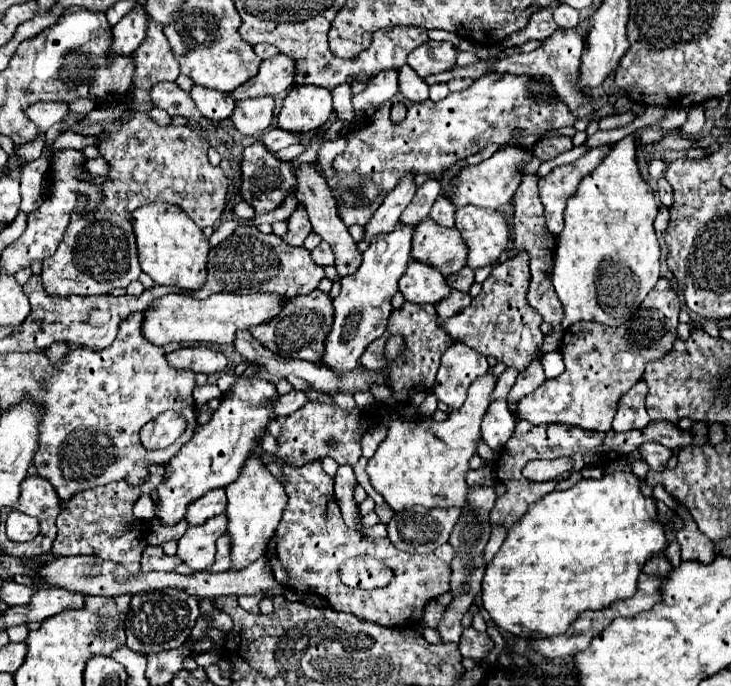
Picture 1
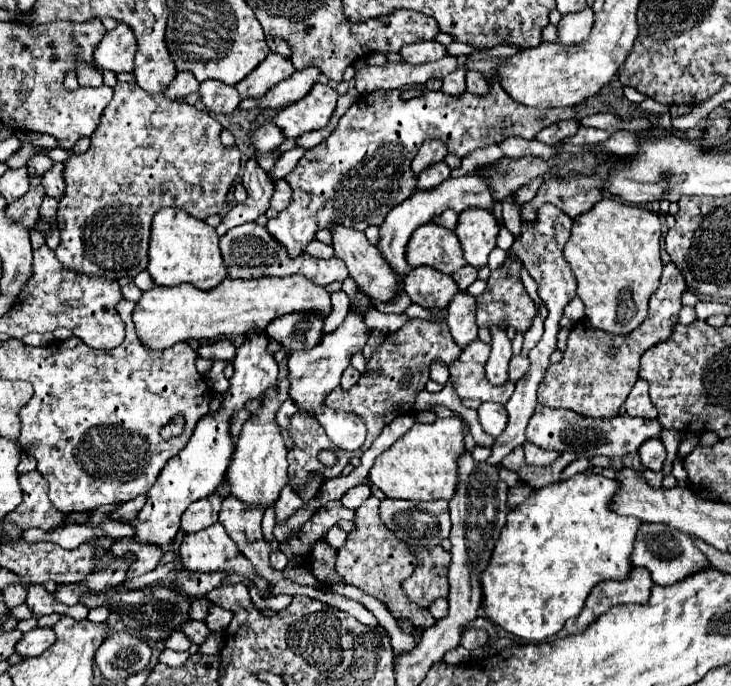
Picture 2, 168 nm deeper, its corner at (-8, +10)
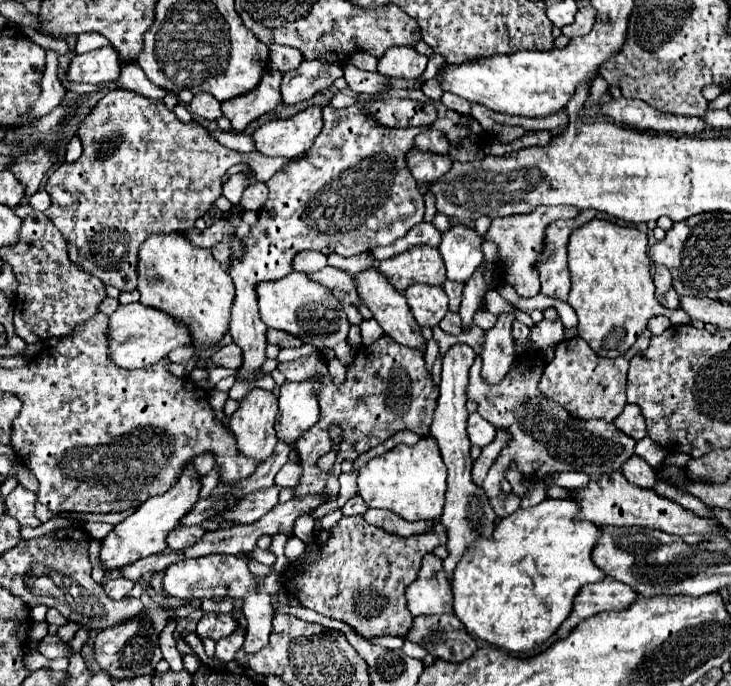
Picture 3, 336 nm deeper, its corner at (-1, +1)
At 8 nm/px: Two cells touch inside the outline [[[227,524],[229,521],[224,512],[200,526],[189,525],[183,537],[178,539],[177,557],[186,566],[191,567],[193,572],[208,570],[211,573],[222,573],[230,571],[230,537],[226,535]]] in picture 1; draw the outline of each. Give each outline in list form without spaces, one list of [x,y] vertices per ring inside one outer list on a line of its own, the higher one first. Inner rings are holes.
[[[224,512],[200,526],[189,525],[183,537],[178,539],[177,557],[193,572],[208,570],[215,559],[216,541],[226,534],[227,524]]]
[[[223,535],[216,541],[215,559],[211,567],[208,567],[208,572],[222,573],[230,571],[230,537]]]

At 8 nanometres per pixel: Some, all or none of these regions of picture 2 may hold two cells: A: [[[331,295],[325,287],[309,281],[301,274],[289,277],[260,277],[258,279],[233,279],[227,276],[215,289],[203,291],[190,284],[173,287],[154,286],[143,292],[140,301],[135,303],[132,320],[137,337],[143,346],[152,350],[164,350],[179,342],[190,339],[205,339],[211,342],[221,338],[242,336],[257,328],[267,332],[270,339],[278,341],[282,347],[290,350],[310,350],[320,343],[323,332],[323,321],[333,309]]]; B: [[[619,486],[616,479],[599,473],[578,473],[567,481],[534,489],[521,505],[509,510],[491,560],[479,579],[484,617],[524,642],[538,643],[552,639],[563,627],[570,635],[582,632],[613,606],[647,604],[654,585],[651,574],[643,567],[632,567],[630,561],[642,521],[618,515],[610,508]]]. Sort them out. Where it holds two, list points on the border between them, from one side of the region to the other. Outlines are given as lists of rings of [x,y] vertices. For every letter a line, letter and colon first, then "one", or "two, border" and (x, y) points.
A: two, border (323, 320), (311, 311), (290, 312), (274, 319), (264, 330)
B: two, border (632, 567), (623, 579), (608, 579), (598, 583), (588, 593), (582, 609), (564, 626)

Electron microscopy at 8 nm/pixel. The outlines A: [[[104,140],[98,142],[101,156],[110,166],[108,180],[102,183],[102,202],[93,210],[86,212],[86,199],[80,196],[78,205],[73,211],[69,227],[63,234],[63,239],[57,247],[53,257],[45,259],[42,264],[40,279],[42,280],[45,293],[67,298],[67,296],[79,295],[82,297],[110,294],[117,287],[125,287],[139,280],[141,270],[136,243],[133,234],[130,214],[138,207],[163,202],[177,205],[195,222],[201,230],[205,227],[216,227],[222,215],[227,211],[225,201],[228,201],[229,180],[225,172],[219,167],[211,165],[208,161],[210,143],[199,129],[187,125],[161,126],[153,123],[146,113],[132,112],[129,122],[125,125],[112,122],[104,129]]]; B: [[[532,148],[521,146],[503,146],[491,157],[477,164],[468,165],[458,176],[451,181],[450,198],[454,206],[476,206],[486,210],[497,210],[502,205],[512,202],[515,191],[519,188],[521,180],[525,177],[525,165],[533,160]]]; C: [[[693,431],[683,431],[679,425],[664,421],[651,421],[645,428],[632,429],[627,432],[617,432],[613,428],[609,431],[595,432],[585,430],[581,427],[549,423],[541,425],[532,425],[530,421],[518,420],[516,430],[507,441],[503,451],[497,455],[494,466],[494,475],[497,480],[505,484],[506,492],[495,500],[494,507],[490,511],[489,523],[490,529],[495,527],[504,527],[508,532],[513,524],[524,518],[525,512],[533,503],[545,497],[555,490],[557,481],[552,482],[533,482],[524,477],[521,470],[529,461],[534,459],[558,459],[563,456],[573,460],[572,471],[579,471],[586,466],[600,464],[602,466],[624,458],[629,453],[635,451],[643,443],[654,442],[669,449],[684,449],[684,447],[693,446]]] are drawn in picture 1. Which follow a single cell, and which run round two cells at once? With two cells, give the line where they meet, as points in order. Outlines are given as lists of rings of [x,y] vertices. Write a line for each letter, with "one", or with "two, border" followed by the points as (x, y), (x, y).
A: one
B: one
C: one

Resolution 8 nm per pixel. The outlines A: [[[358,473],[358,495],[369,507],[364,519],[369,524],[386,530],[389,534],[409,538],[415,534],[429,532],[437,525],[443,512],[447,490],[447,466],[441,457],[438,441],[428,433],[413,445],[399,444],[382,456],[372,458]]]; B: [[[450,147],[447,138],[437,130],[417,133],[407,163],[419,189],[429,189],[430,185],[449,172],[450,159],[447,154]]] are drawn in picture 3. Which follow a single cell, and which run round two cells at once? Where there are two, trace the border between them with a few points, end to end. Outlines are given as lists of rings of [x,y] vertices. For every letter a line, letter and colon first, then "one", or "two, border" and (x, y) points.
A: two, border (369, 508), (389, 509), (406, 520), (413, 521), (427, 518), (435, 518), (437, 520)
B: two, border (413, 147), (420, 152), (447, 155)

